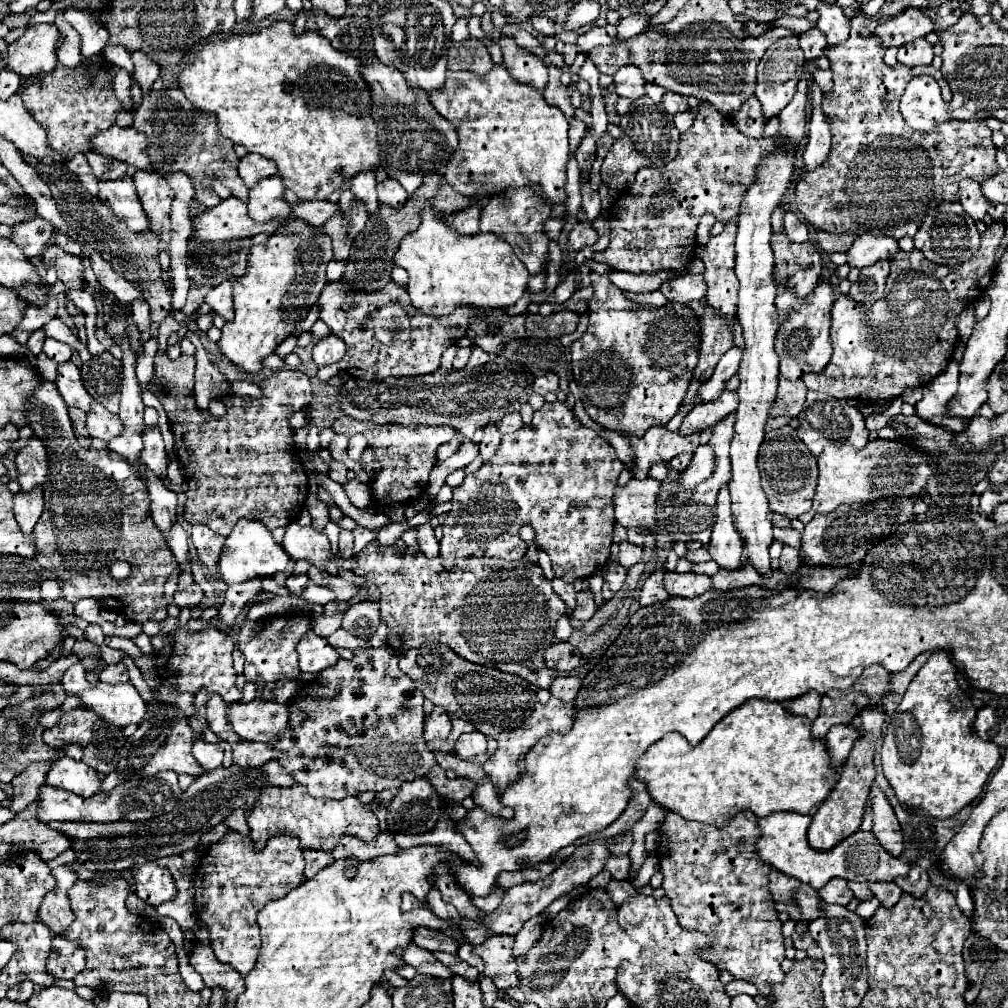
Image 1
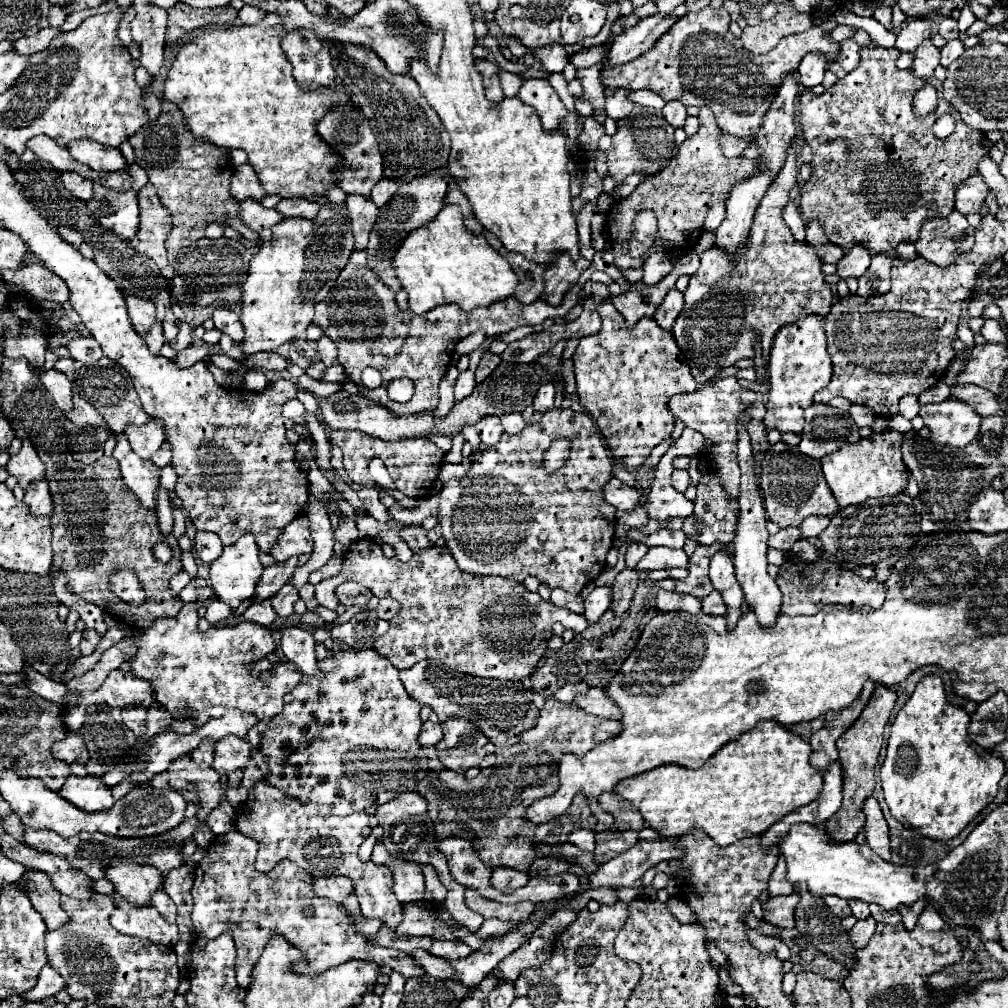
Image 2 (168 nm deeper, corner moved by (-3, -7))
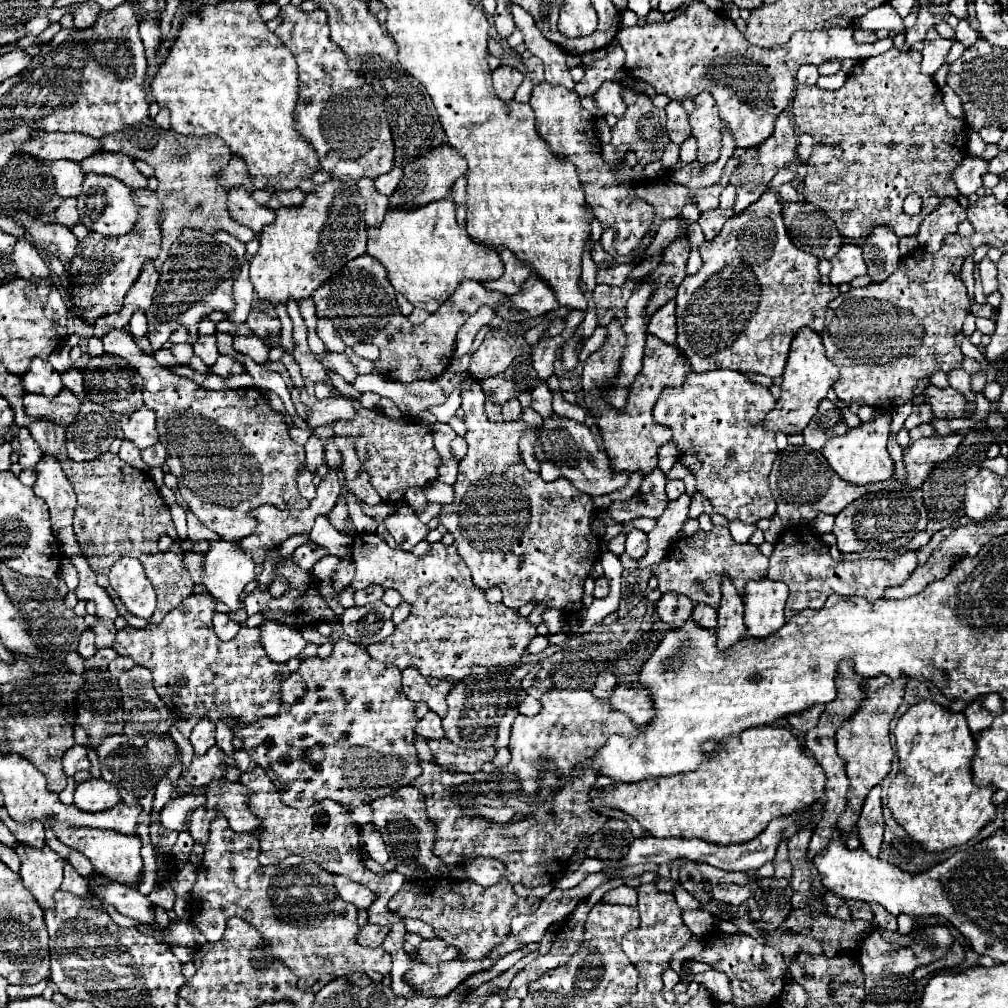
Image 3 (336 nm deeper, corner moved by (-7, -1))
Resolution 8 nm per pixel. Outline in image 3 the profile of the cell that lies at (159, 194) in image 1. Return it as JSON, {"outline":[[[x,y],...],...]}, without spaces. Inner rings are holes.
{"outline":[[[146,188],[146,190],[134,190],[134,198],[138,206],[138,222],[128,234],[116,238],[114,244],[114,238],[104,238],[92,232],[84,240],[80,240],[80,254],[76,254],[76,258],[72,258],[68,266],[64,266],[66,274],[70,276],[70,292],[68,292],[70,306],[76,310],[76,316],[88,324],[94,324],[100,316],[106,316],[110,312],[120,312],[124,296],[140,276],[144,262],[154,260],[160,252],[162,232],[158,228],[160,220],[158,194]]]}

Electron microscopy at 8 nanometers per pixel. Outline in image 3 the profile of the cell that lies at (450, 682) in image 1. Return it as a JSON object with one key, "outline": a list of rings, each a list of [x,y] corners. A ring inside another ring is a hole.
{"outline":[[[416,668],[402,670],[402,690],[412,702],[426,702],[432,712],[440,718],[446,714],[446,694],[452,690],[452,684],[446,680],[426,678]]]}

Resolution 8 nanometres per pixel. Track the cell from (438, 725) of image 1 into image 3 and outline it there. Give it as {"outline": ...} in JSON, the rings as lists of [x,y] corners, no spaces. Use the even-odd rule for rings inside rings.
{"outline":[[[428,712],[422,720],[418,720],[416,724],[416,734],[428,738],[444,738],[444,728],[440,726],[440,716]]]}

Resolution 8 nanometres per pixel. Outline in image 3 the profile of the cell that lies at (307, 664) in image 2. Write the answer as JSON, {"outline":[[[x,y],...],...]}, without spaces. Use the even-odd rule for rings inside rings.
{"outline":[[[266,620],[260,626],[260,646],[264,646],[272,662],[286,662],[290,658],[298,658],[306,640],[298,630],[276,620]]]}

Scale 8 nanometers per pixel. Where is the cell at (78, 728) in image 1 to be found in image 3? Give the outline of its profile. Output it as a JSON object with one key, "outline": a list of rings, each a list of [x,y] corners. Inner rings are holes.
{"outline":[[[72,746],[64,756],[62,756],[62,764],[64,764],[64,774],[70,778],[74,776],[78,770],[90,770],[90,760],[88,760],[88,752],[84,746]]]}

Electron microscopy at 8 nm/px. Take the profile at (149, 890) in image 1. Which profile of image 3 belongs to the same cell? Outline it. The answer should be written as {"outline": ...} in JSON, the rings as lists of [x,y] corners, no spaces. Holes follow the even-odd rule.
{"outline":[[[54,826],[56,838],[84,854],[92,866],[94,872],[116,880],[120,884],[132,884],[138,886],[138,878],[142,872],[142,856],[140,856],[140,838],[138,836],[126,836],[116,830],[94,830],[94,828],[74,828],[74,826]]]}

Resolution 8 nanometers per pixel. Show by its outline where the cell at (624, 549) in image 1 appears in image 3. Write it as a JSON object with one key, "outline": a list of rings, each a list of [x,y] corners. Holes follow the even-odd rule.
{"outline":[[[630,530],[628,534],[626,534],[626,554],[630,556],[630,558],[634,558],[634,560],[640,560],[644,554],[646,554],[646,548],[648,548],[648,544],[646,544],[646,534],[642,532],[642,530]]]}

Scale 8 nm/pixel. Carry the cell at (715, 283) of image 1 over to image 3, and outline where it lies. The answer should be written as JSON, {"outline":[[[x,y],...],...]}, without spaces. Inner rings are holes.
{"outline":[[[782,112],[782,114],[778,116],[778,120],[776,120],[776,128],[774,128],[772,136],[770,136],[766,142],[762,142],[760,146],[748,148],[748,150],[738,158],[738,166],[736,166],[736,170],[734,170],[732,176],[730,176],[730,184],[734,184],[734,186],[736,186],[736,192],[738,192],[736,204],[734,204],[734,212],[736,212],[736,214],[740,214],[742,210],[746,210],[752,202],[756,202],[756,200],[760,198],[760,194],[766,192],[768,182],[772,180],[772,176],[774,176],[780,168],[788,166],[788,164],[796,158],[796,146],[798,146],[798,136],[796,136],[796,132],[794,132],[794,126],[792,126],[790,118],[788,118],[788,114]]]}

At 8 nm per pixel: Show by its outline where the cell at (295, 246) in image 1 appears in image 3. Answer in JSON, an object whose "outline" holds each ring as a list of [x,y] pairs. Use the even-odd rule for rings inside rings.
{"outline":[[[328,180],[324,184],[314,186],[310,194],[306,194],[306,202],[292,208],[278,208],[276,220],[258,234],[260,248],[256,256],[250,260],[250,280],[254,284],[254,290],[258,296],[266,298],[270,306],[294,296],[294,300],[310,298],[314,290],[320,288],[332,274],[336,274],[344,262],[362,256],[366,252],[366,224],[364,224],[364,210],[366,202],[356,190],[354,182],[340,182],[340,180]]]}

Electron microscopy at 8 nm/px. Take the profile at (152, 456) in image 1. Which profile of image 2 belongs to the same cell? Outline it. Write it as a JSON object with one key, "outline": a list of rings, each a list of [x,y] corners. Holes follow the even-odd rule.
{"outline":[[[150,420],[148,424],[144,426],[126,426],[126,436],[132,444],[132,450],[144,458],[144,460],[150,460],[152,454],[162,446],[164,442],[164,430],[160,426],[158,420]]]}

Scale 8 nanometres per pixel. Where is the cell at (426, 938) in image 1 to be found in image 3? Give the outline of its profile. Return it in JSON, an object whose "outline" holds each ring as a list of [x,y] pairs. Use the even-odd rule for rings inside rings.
{"outline":[[[374,924],[360,926],[360,946],[368,948],[378,948],[382,946],[382,940],[388,936],[388,928],[380,928]]]}

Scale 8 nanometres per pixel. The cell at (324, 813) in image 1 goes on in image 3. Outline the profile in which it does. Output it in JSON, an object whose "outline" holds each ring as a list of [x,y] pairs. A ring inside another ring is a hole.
{"outline":[[[256,767],[251,772],[244,772],[240,782],[250,790],[250,808],[260,818],[260,822],[264,826],[264,832],[260,834],[260,846],[262,846],[260,856],[258,856],[260,864],[270,866],[270,864],[276,864],[276,862],[284,860],[290,854],[300,854],[300,856],[320,864],[330,874],[348,876],[354,882],[358,882],[362,886],[368,886],[370,890],[374,890],[378,894],[378,900],[375,900],[367,910],[368,922],[389,926],[390,933],[388,938],[384,940],[382,948],[392,956],[392,972],[390,972],[392,990],[396,990],[396,994],[400,994],[400,996],[406,996],[410,986],[402,980],[402,976],[408,968],[414,966],[414,960],[410,960],[408,952],[404,952],[404,948],[402,948],[404,934],[406,934],[404,918],[400,918],[394,912],[386,910],[386,904],[400,890],[400,886],[404,884],[406,878],[398,872],[374,874],[374,872],[364,870],[364,864],[360,860],[360,842],[358,842],[360,840],[360,826],[344,824],[344,820],[352,820],[352,818],[350,818],[350,812],[344,810],[340,804],[336,804],[332,800],[326,800],[326,802],[320,802],[320,804],[316,804],[308,810],[290,808],[280,800],[280,794],[276,794],[274,782],[268,778],[266,772],[260,767]],[[396,940],[400,940],[400,942],[396,942]]]}

